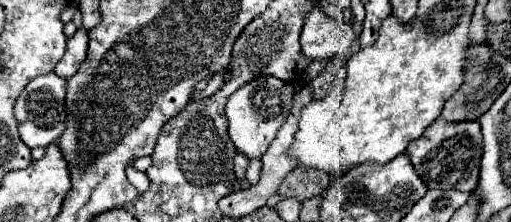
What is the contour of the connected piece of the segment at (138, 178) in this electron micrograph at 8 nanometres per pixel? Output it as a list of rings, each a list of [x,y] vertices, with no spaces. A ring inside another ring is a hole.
[[[128,166],[128,168],[126,168],[126,176],[128,176],[130,184],[134,184],[134,186],[138,188],[138,192],[140,192],[140,194],[148,190],[148,186],[150,186],[150,180],[148,180],[148,176],[146,176],[144,172],[136,170],[134,166]]]

